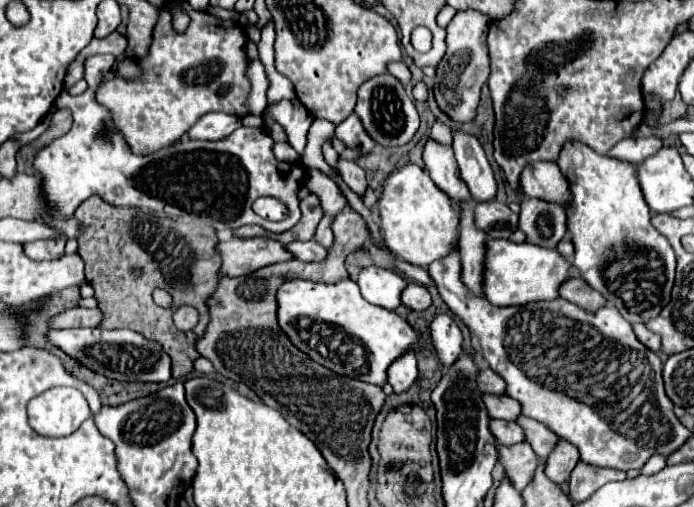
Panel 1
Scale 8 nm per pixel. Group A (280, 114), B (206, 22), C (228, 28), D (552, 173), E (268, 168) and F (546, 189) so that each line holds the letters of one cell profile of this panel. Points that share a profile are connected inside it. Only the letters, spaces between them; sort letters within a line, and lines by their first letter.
A
B C
D F
E

